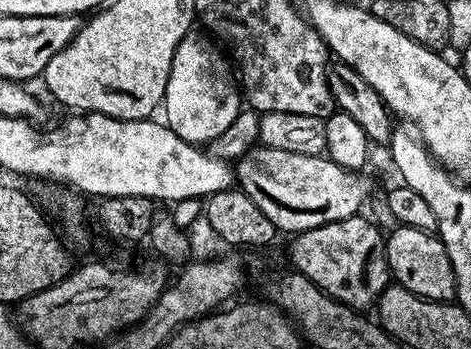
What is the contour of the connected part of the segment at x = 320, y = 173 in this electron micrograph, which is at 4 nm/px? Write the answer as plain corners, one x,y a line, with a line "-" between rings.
257,145
251,151
241,155
234,167
234,179
239,190
246,192
250,201
274,221
277,232
299,233
318,229
318,225
326,225
334,221
348,219
351,215
361,214
364,202
372,191
372,183
359,170
338,165
324,155
303,155
302,153
286,153
286,149
270,149

